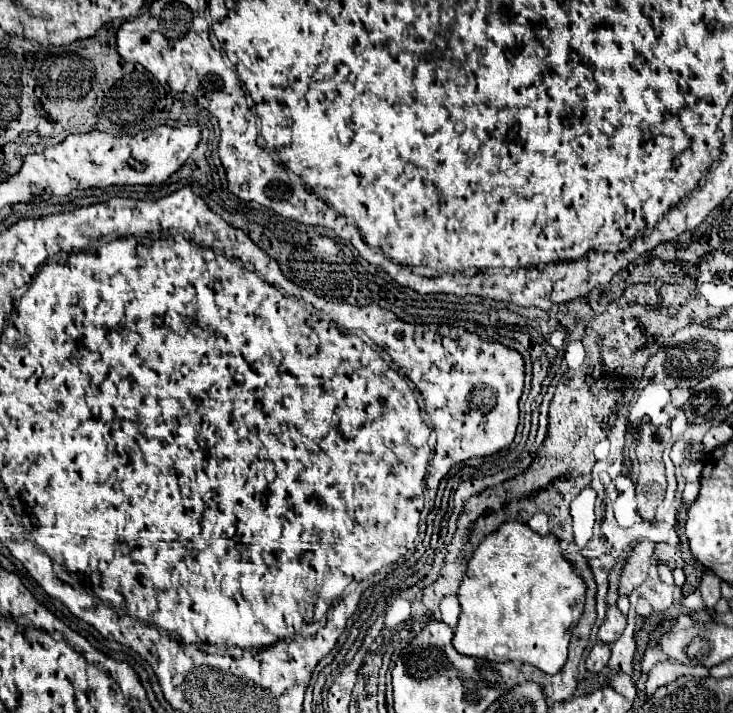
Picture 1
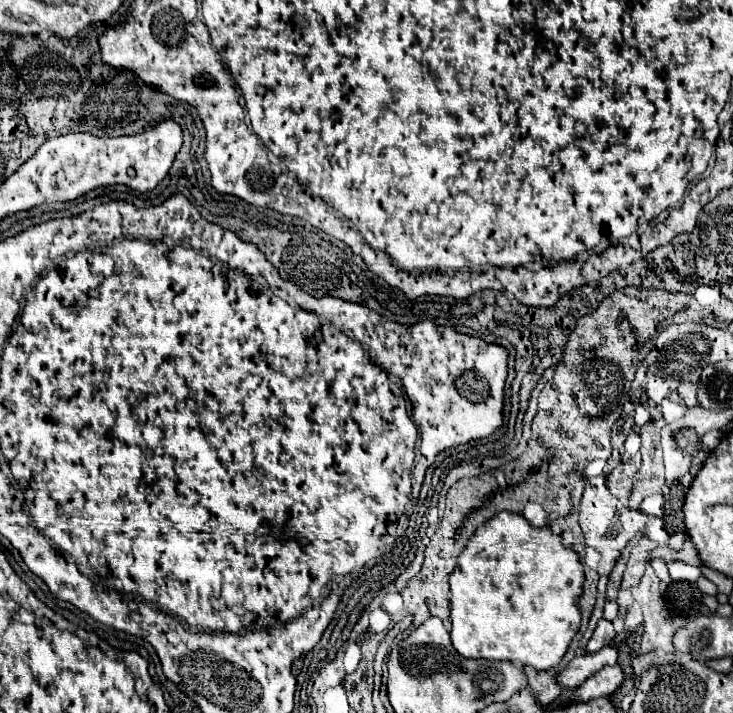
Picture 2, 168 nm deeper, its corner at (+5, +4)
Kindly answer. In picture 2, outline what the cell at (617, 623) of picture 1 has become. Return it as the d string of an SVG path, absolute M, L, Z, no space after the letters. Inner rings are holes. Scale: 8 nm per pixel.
M600 620L598 626L596 626L596 630L594 630L594 634L592 634L592 638L588 640L584 652L588 652L588 654L598 652L598 650L604 648L606 644L610 644L612 638L614 638L614 626L612 626L612 622Z

